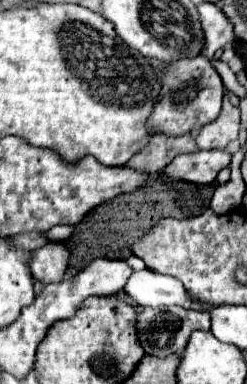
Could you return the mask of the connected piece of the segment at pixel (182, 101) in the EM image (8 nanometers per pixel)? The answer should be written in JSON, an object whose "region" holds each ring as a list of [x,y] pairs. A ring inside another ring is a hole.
{"region":[[[204,56],[196,58],[182,58],[166,68],[164,74],[158,74],[162,82],[160,102],[156,104],[148,126],[154,132],[166,132],[166,134],[186,134],[196,126],[210,124],[220,108],[222,108],[222,96],[224,96],[224,84],[218,72],[212,68],[210,60]]]}

